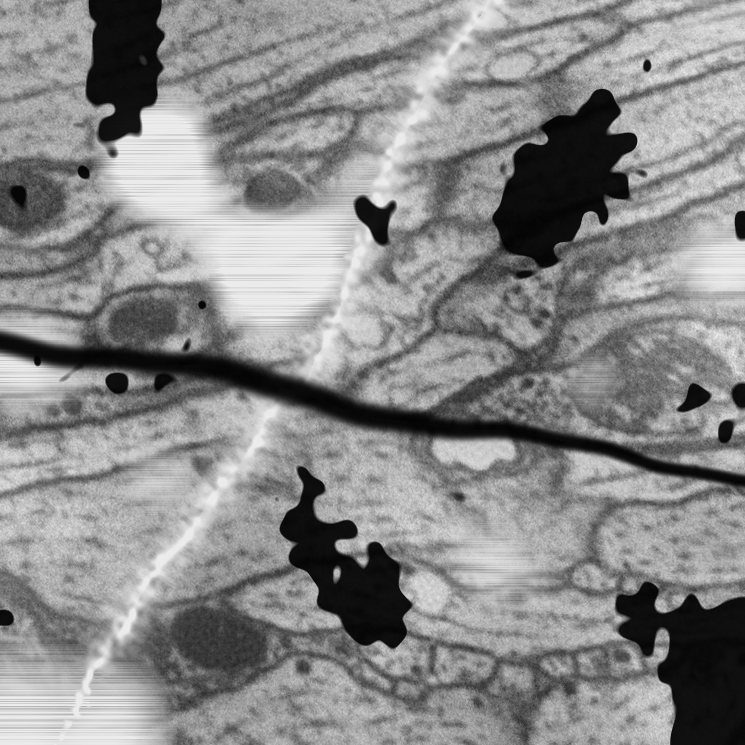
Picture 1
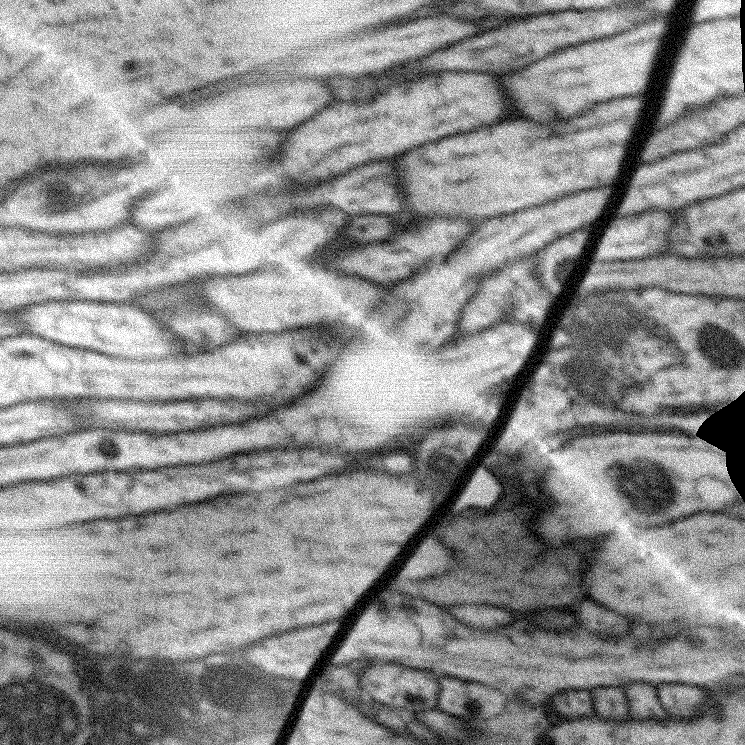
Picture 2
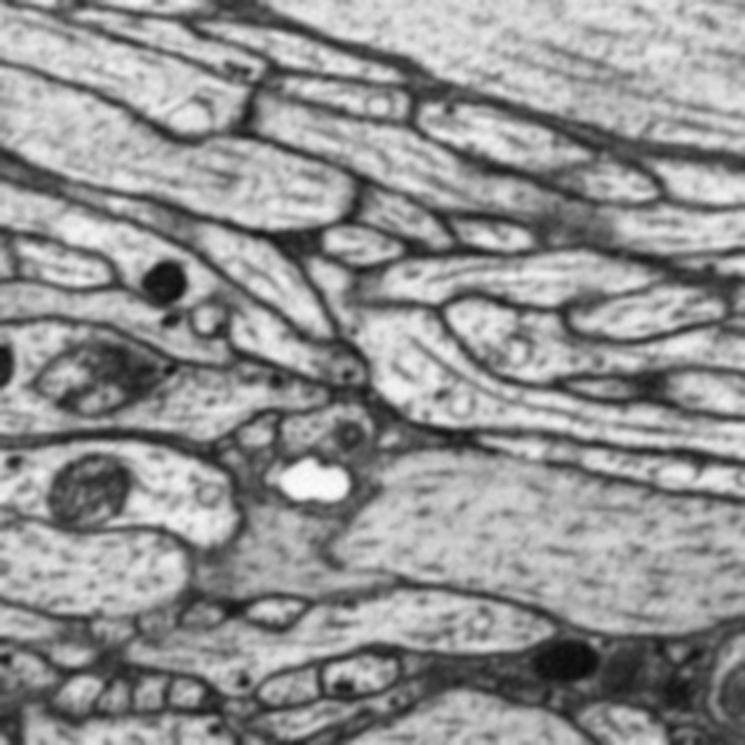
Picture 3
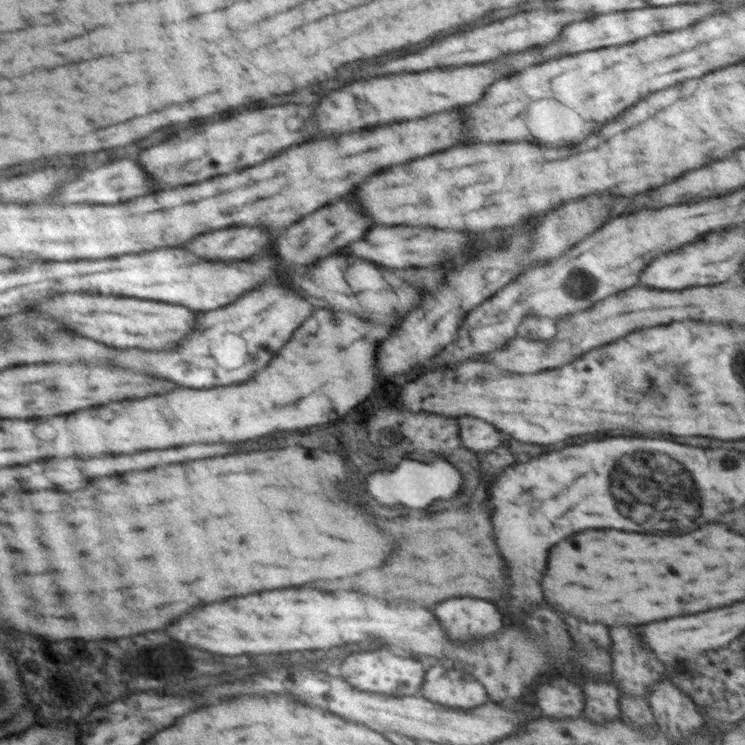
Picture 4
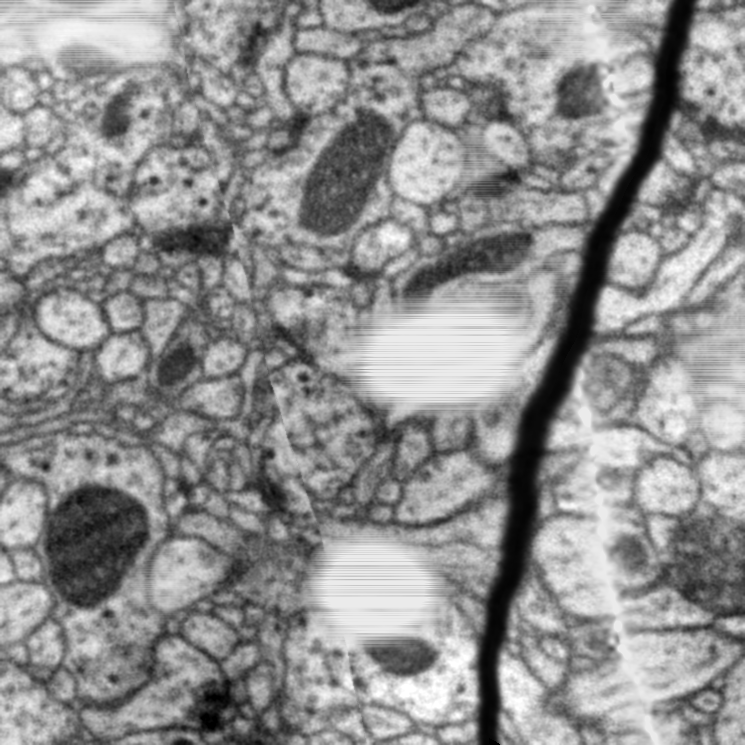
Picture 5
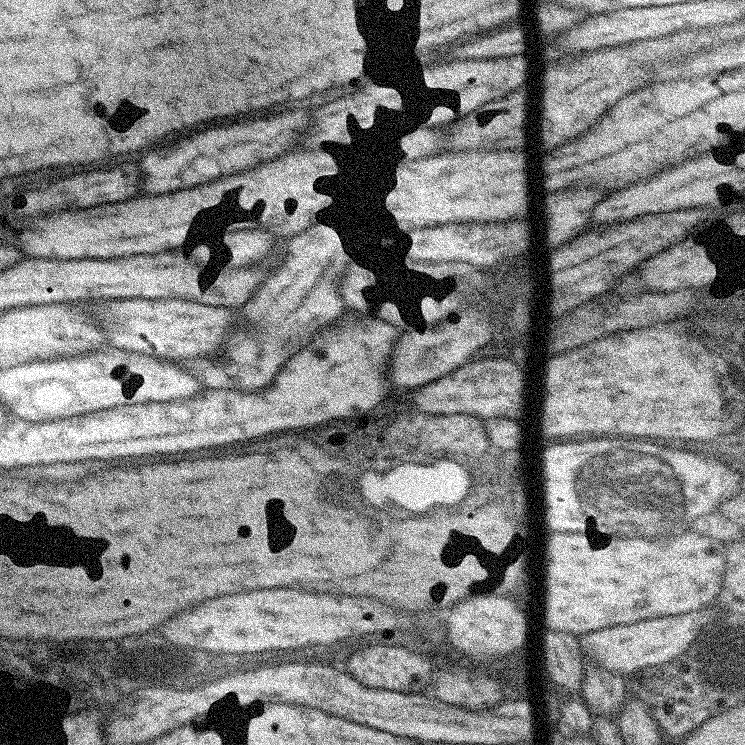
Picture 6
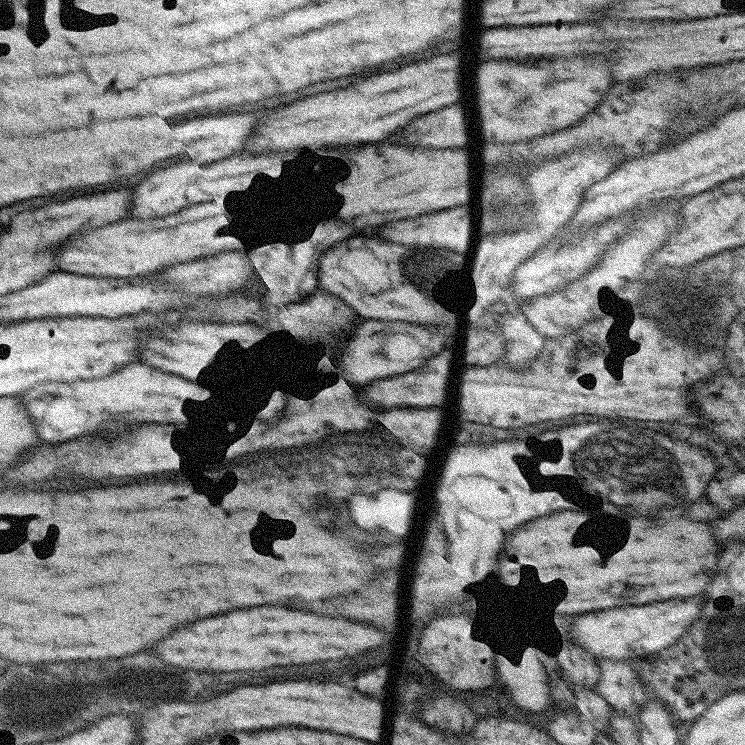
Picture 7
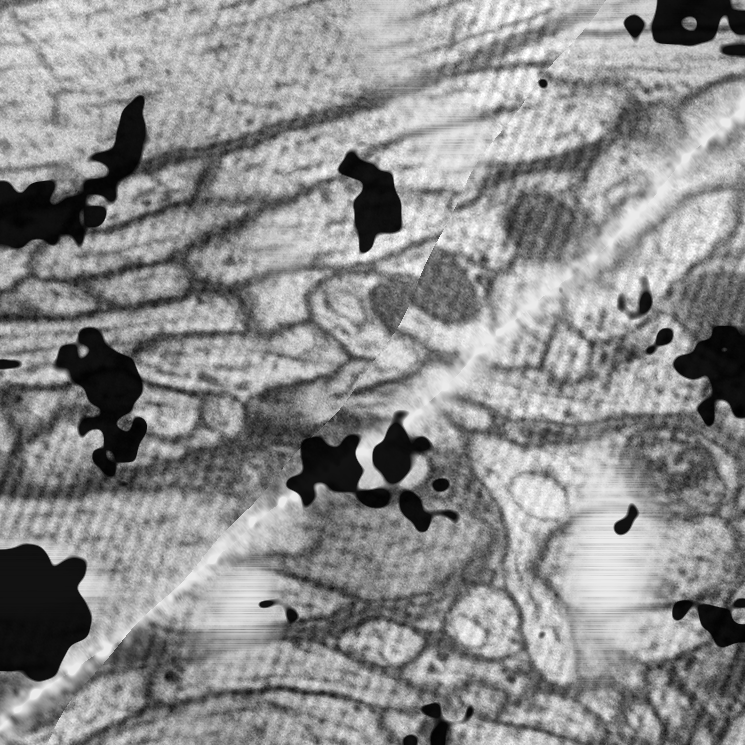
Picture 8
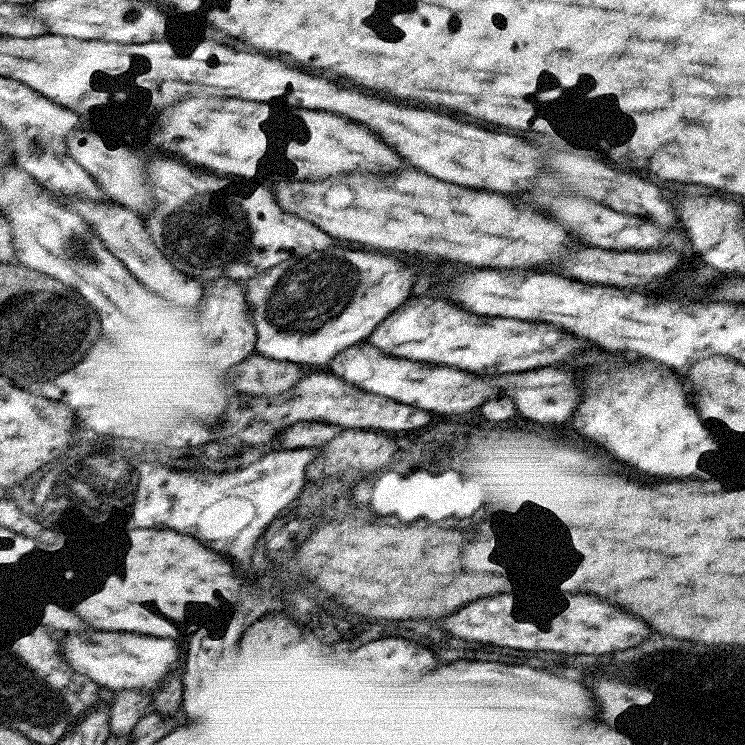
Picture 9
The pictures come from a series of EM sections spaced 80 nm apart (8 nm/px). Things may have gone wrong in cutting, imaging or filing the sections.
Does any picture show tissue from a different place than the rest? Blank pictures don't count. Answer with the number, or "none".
5

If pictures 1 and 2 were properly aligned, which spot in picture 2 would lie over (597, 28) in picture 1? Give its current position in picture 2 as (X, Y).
(589, 23)

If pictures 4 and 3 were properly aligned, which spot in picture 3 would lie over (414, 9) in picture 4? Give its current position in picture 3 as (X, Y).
(330, 9)

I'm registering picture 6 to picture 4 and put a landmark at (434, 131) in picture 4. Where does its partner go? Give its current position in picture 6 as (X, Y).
(456, 129)

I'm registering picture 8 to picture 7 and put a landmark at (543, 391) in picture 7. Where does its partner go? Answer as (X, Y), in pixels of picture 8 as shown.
(593, 388)

